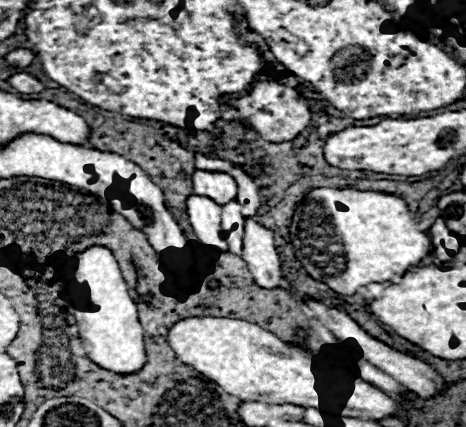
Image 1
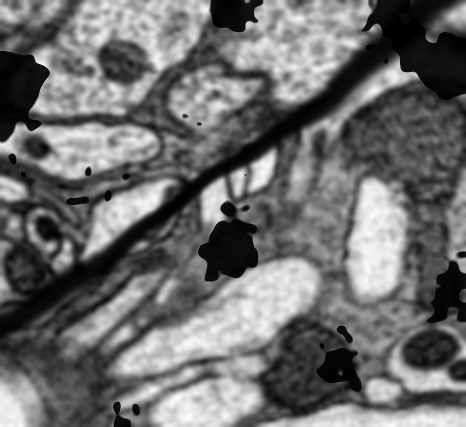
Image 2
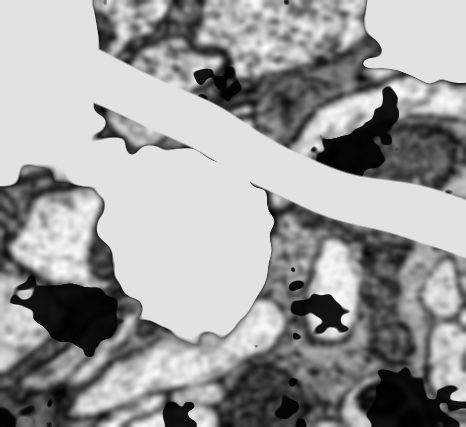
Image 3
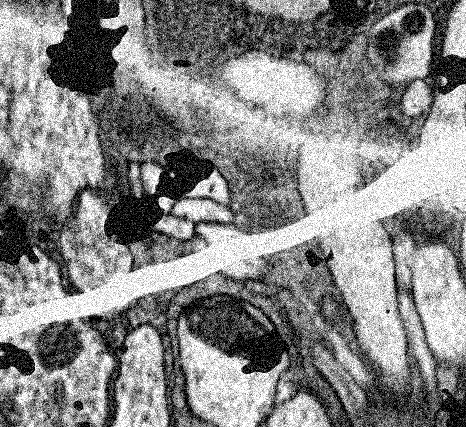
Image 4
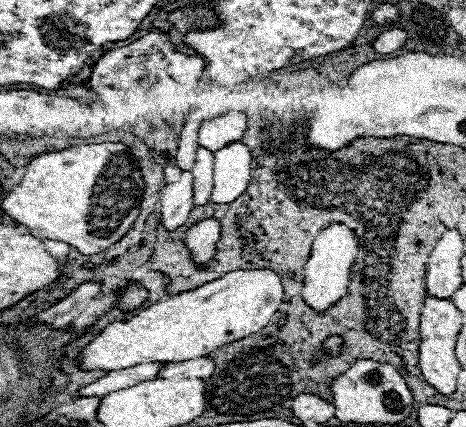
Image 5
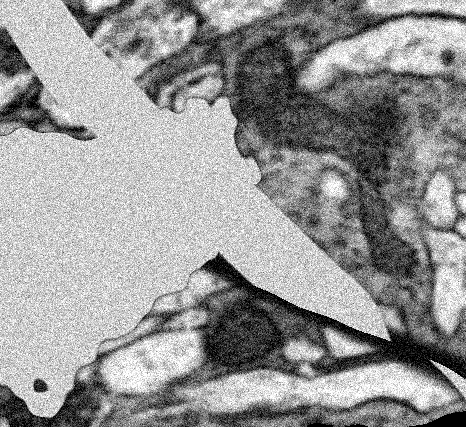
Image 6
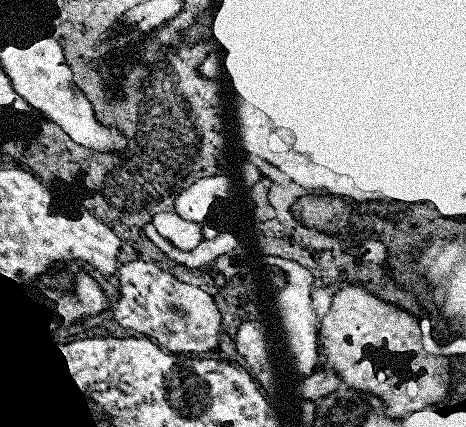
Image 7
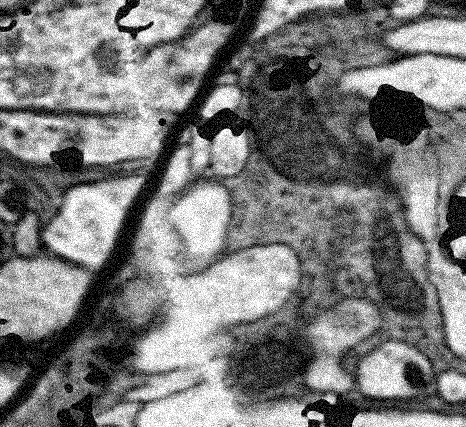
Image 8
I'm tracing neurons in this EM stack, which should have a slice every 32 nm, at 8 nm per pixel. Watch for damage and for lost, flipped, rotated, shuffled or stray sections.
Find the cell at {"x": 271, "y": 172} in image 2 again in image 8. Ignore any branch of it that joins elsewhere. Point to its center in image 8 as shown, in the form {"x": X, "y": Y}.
{"x": 230, "y": 149}

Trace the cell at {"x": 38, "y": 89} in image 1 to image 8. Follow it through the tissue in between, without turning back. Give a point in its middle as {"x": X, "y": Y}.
{"x": 414, "y": 5}

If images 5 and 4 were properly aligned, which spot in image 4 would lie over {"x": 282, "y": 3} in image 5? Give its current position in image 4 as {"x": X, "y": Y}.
{"x": 25, "y": 101}

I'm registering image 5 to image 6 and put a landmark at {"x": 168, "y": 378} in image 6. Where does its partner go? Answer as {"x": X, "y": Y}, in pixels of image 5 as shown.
{"x": 166, "y": 425}

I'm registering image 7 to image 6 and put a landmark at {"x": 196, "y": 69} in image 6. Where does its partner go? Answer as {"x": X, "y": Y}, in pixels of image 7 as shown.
{"x": 161, "y": 243}

